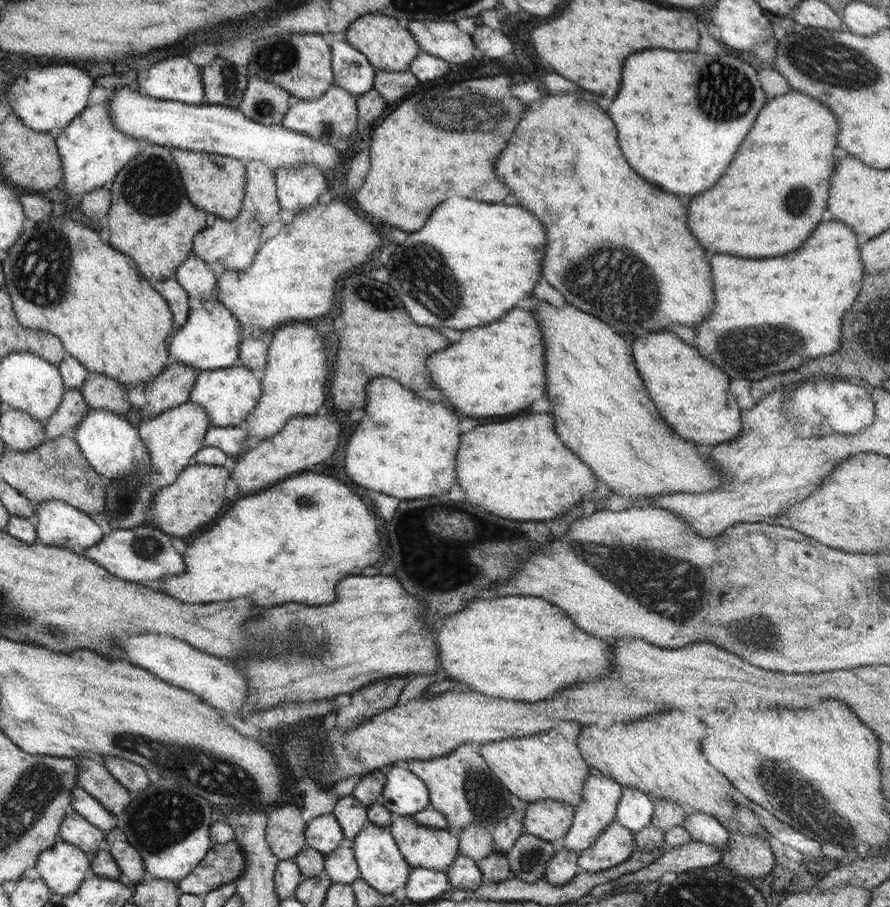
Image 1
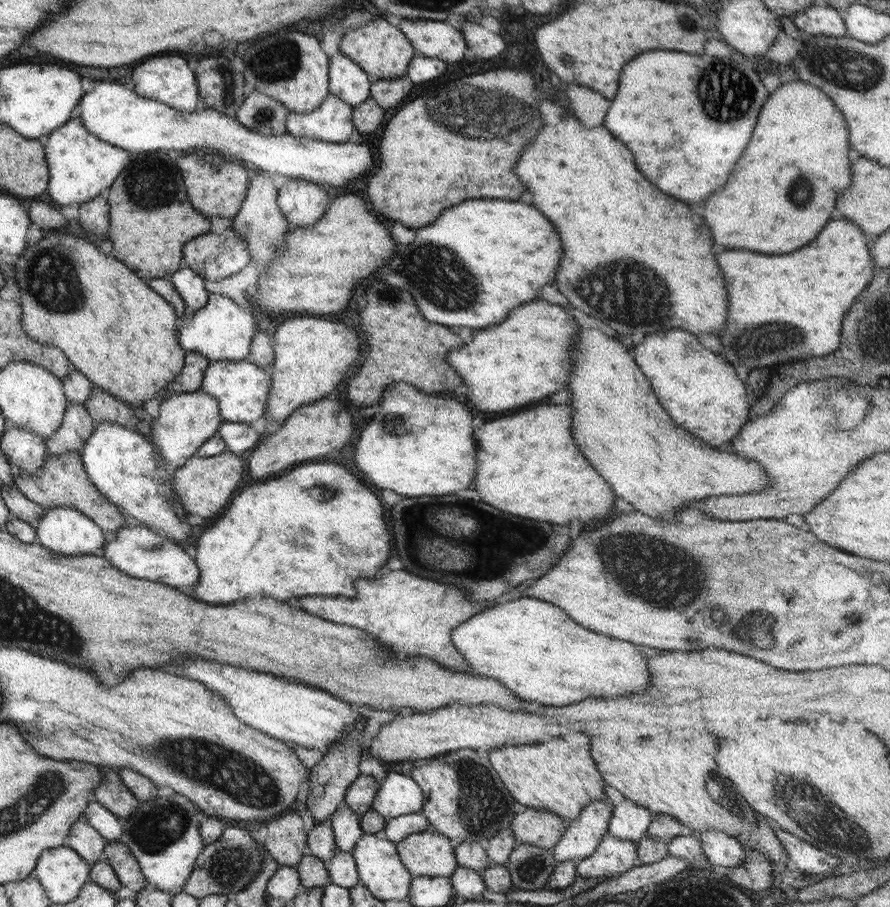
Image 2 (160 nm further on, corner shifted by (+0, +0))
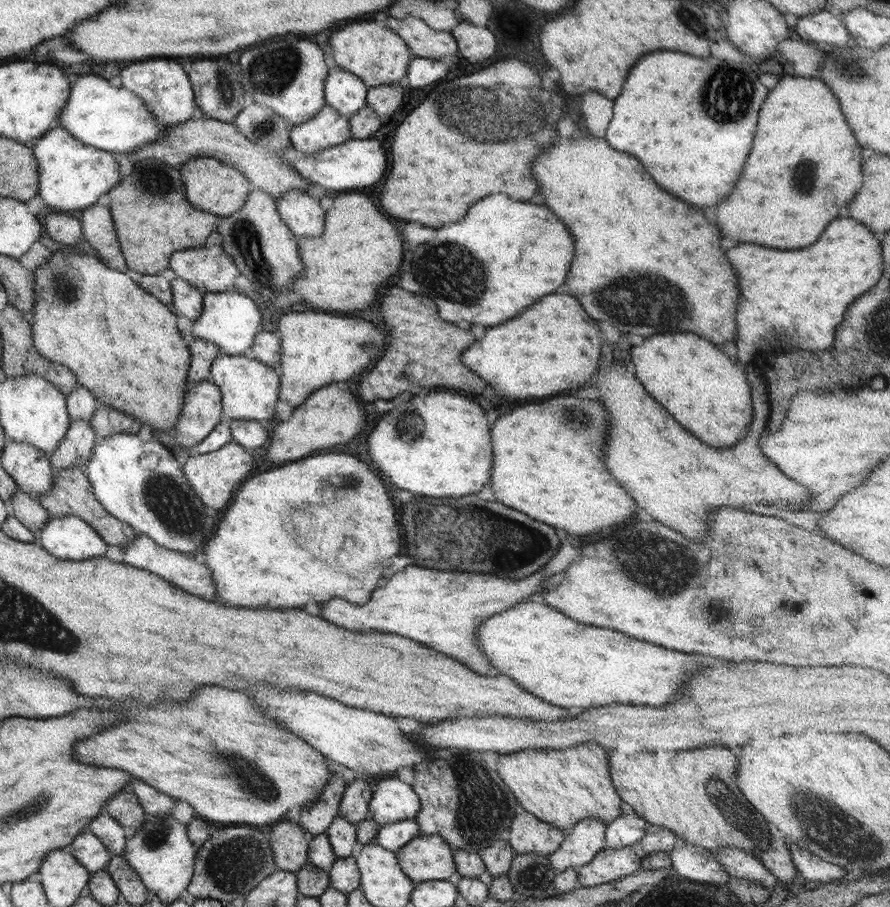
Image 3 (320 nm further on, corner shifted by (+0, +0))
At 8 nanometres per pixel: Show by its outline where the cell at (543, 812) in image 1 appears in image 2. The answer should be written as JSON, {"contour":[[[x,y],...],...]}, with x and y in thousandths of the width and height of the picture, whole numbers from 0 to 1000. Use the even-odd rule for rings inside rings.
{"contour":[[[592,890],[589,895],[580,897],[573,913],[583,929],[620,937],[633,923],[638,906],[617,893]]]}

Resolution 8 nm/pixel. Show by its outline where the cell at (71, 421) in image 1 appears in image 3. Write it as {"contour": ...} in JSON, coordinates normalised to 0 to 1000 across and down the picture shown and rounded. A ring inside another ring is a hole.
{"contour":[[[81,463],[72,485],[65,491],[58,503],[55,503],[62,520],[80,514],[92,514],[103,505],[104,494],[110,488],[107,474],[100,464]]]}

